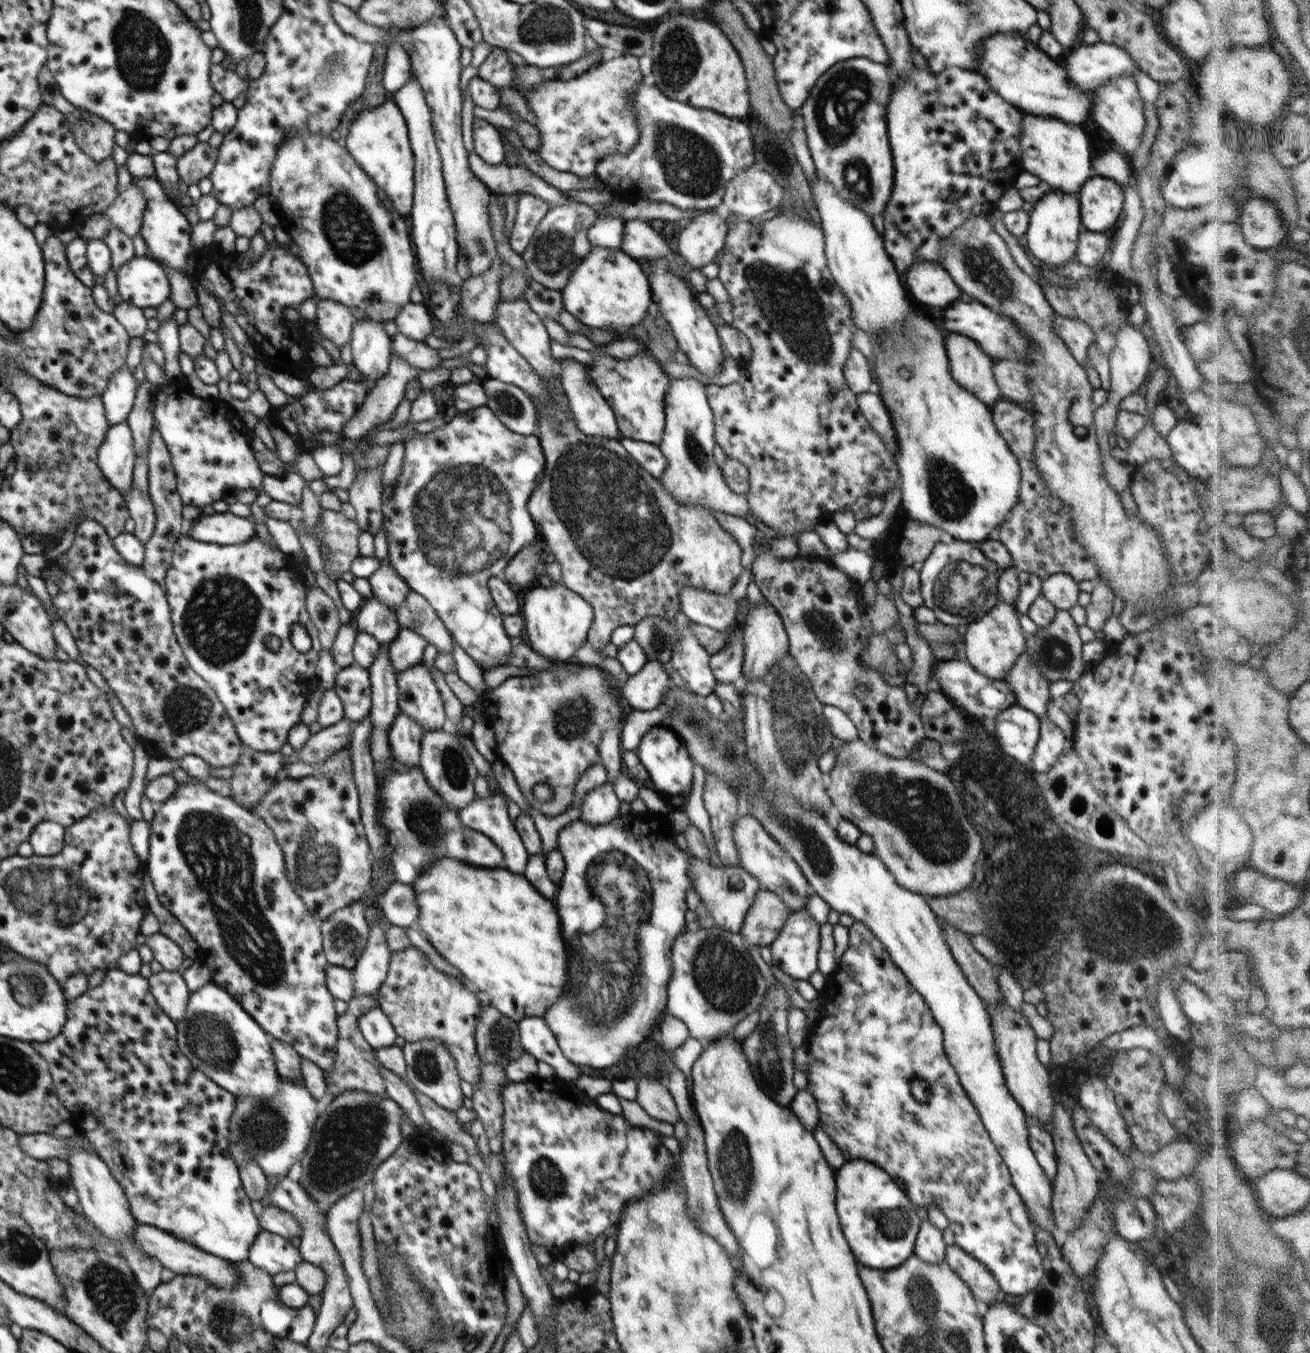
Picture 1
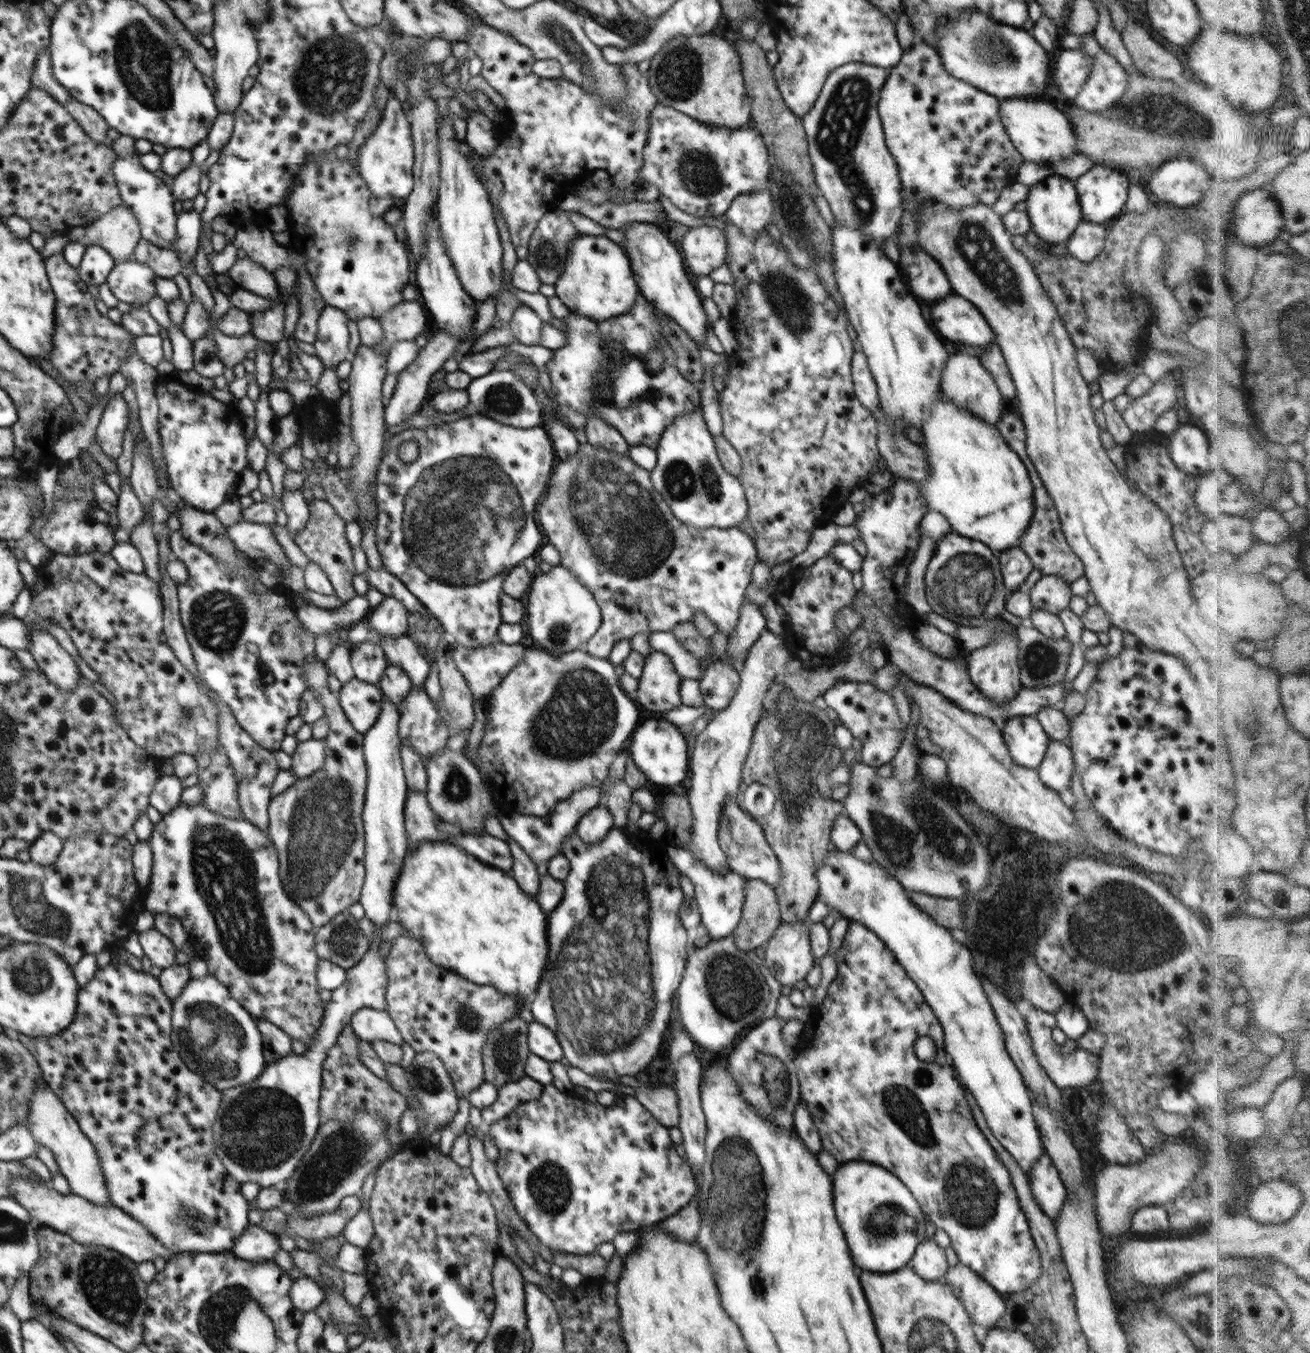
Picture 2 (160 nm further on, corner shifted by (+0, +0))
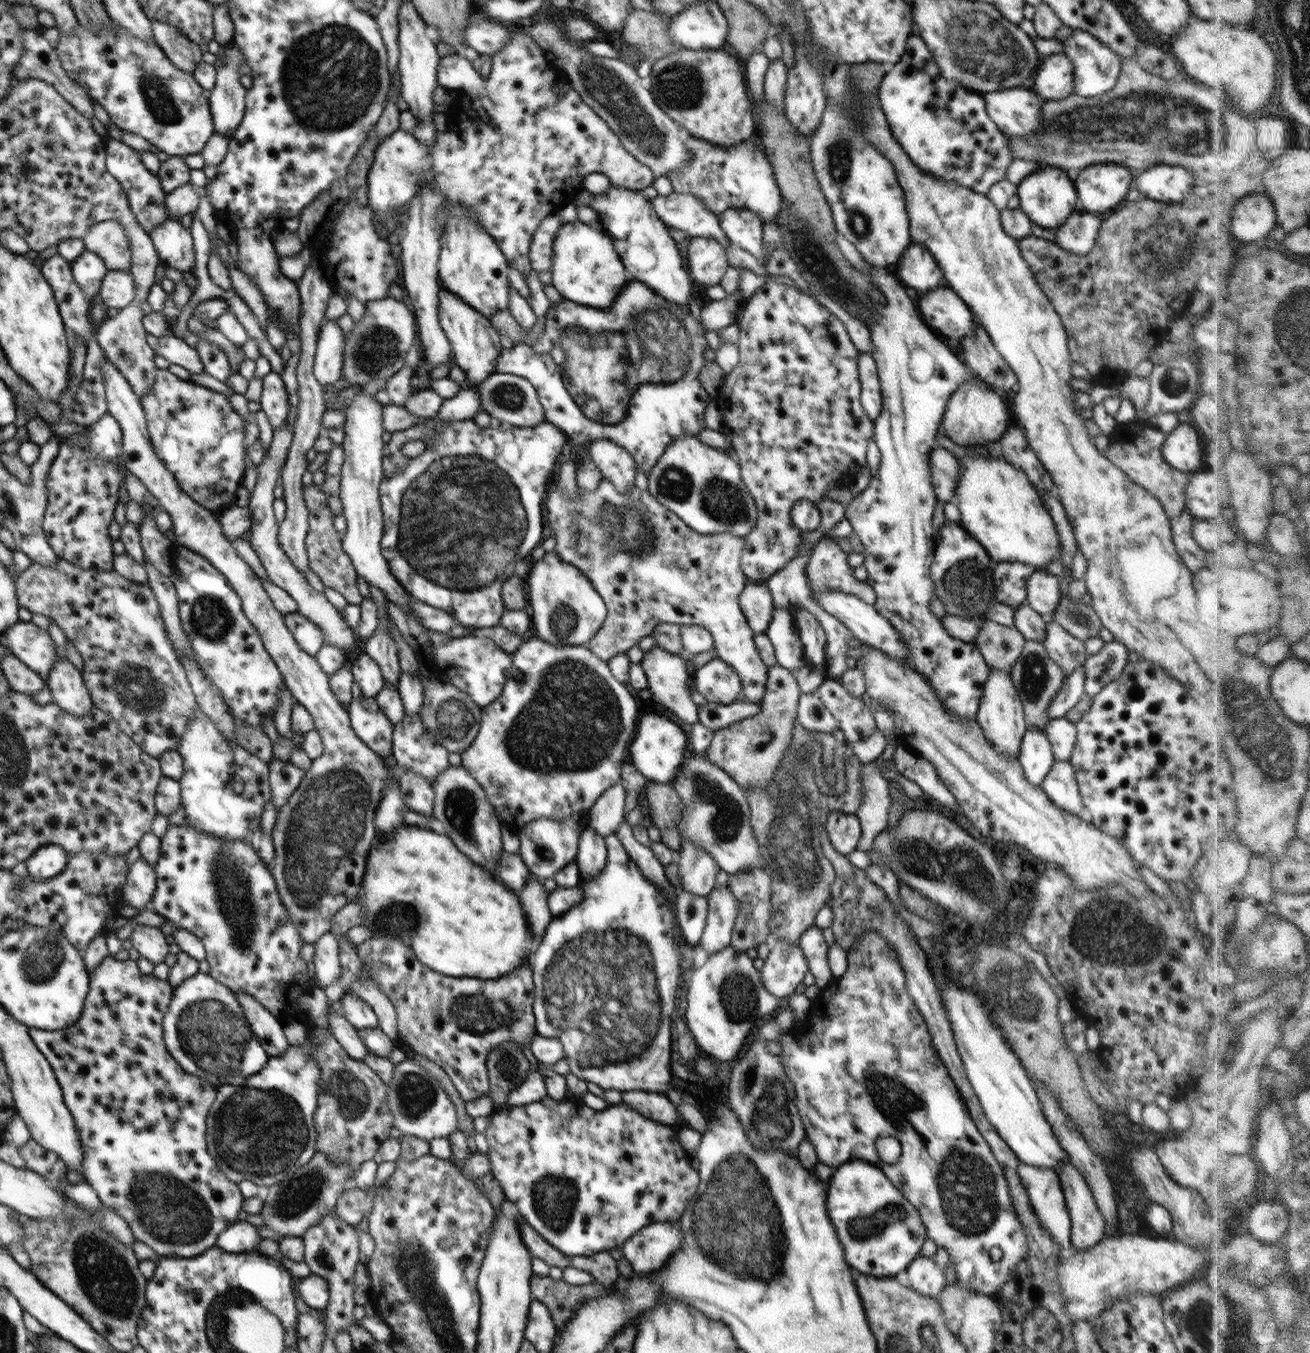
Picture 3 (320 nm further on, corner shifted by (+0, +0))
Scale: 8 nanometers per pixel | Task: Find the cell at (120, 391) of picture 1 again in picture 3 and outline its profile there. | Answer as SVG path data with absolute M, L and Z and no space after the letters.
M109 413L89 429L87 435L71 436L59 444L45 478L47 507L43 531L57 559L84 570L112 571L115 554L108 526L114 520L119 502L118 490L127 477L126 470L116 462L123 453L123 433L120 424Z

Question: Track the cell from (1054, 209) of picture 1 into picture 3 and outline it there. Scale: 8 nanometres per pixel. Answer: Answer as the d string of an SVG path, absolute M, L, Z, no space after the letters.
M1046 167L1036 169L1032 174L1025 176L1017 184L1020 209L1028 215L1028 218L1042 228L1058 228L1074 211L1079 209L1079 200L1073 180L1067 175L1067 170L1060 167Z

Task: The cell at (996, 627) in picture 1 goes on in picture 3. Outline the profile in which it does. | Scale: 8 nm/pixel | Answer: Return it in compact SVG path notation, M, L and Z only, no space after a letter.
M996 668L989 669L989 677L983 688L983 695L975 720L981 726L986 740L1000 754L1005 754L1010 759L1017 758L1028 724L1025 720L1022 701L1018 696L1015 684L1012 682L1010 672Z

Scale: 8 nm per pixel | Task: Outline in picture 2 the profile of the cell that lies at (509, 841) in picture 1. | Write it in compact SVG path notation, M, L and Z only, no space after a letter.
M508 837L506 844L508 844L508 848L511 849L514 857L513 867L511 868L512 876L526 894L536 898L540 888L541 876L536 871L535 862L510 837Z

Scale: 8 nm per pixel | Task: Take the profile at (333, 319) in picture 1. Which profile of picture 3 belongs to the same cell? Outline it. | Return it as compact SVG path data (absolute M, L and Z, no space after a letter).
M325 321L317 339L313 375L324 387L342 378L344 366L344 332L336 321Z

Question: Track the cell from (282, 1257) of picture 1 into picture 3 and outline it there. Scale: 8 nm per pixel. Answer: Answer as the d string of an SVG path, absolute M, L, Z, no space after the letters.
M240 1221L228 1225L226 1230L223 1230L216 1240L216 1246L224 1252L240 1254L242 1252L258 1252L258 1242L264 1240L256 1226L247 1221Z

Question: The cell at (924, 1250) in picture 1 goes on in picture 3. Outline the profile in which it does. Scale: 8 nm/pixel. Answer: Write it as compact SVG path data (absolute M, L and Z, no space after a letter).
M918 1256L908 1269L908 1285L918 1294L937 1299L946 1287L946 1274L938 1267L934 1258Z

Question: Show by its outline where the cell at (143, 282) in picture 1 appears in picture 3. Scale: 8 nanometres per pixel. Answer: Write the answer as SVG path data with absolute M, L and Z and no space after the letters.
M110 270L105 274L96 297L107 308L122 309L132 303L136 296L136 285L128 270Z

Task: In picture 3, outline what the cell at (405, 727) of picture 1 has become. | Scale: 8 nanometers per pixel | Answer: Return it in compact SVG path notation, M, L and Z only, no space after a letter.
M412 771L401 773L399 782L400 795L404 797L406 808L420 815L433 816L435 796L433 784Z

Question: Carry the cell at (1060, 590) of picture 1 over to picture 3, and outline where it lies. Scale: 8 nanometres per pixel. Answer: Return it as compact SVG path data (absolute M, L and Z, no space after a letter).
M1037 570L1026 581L1026 602L1038 614L1049 617L1061 598L1060 579L1057 576Z

